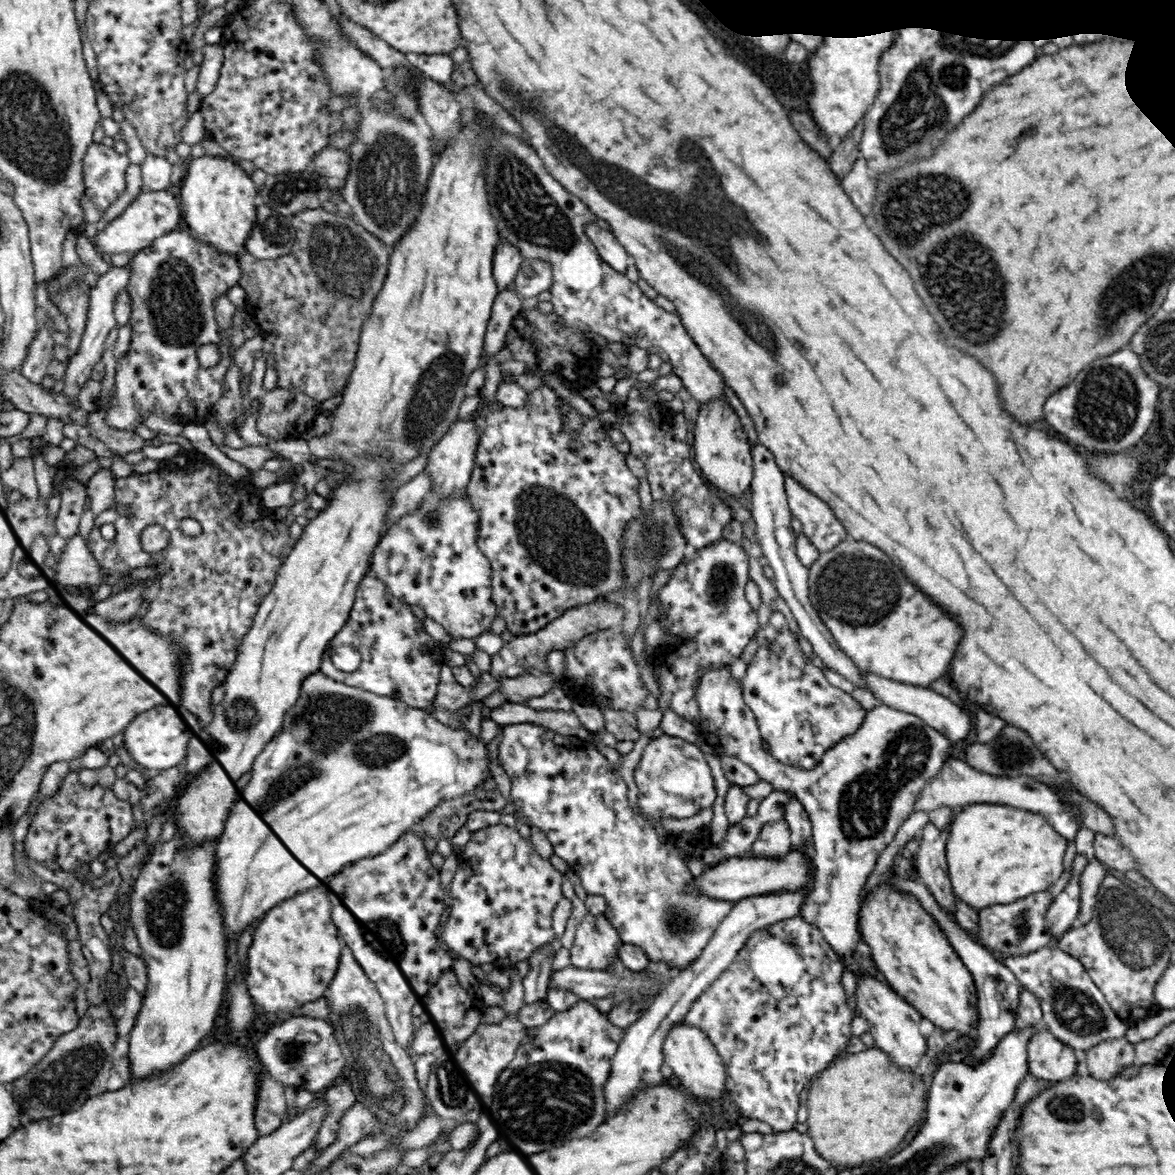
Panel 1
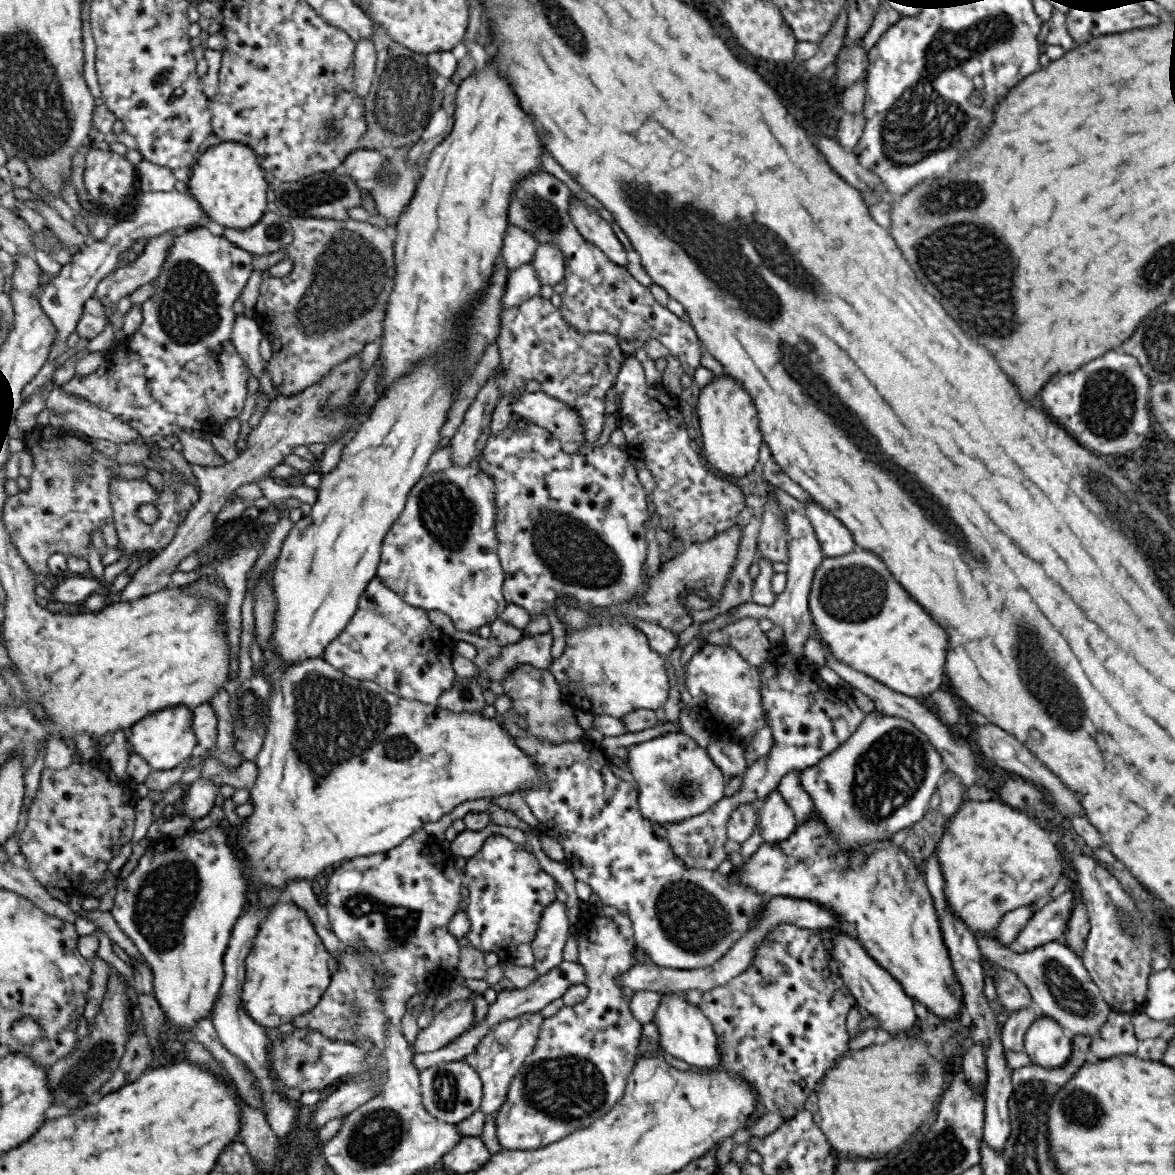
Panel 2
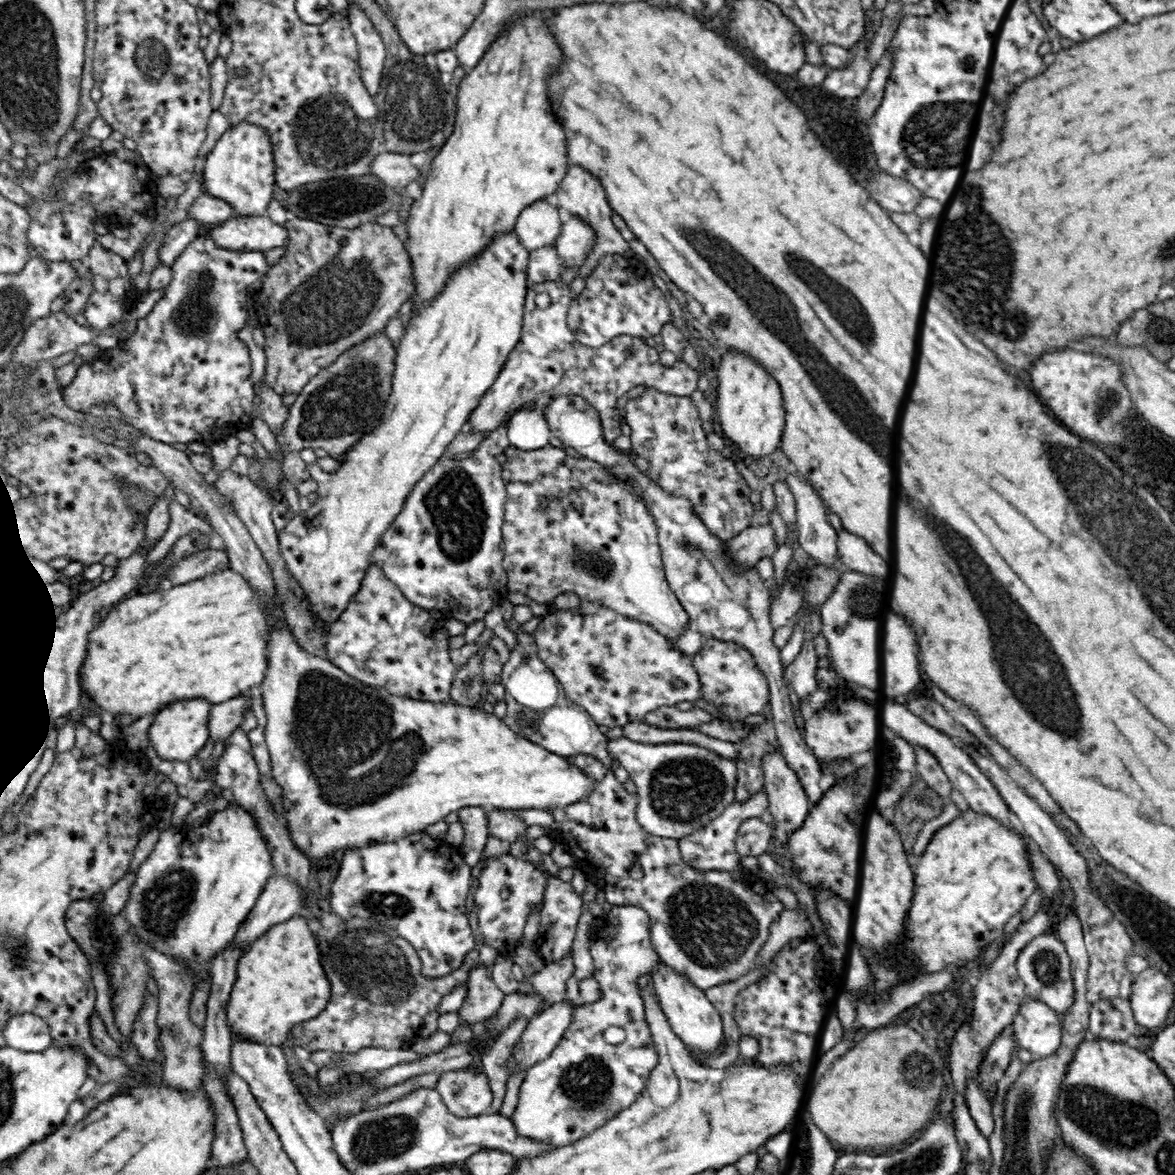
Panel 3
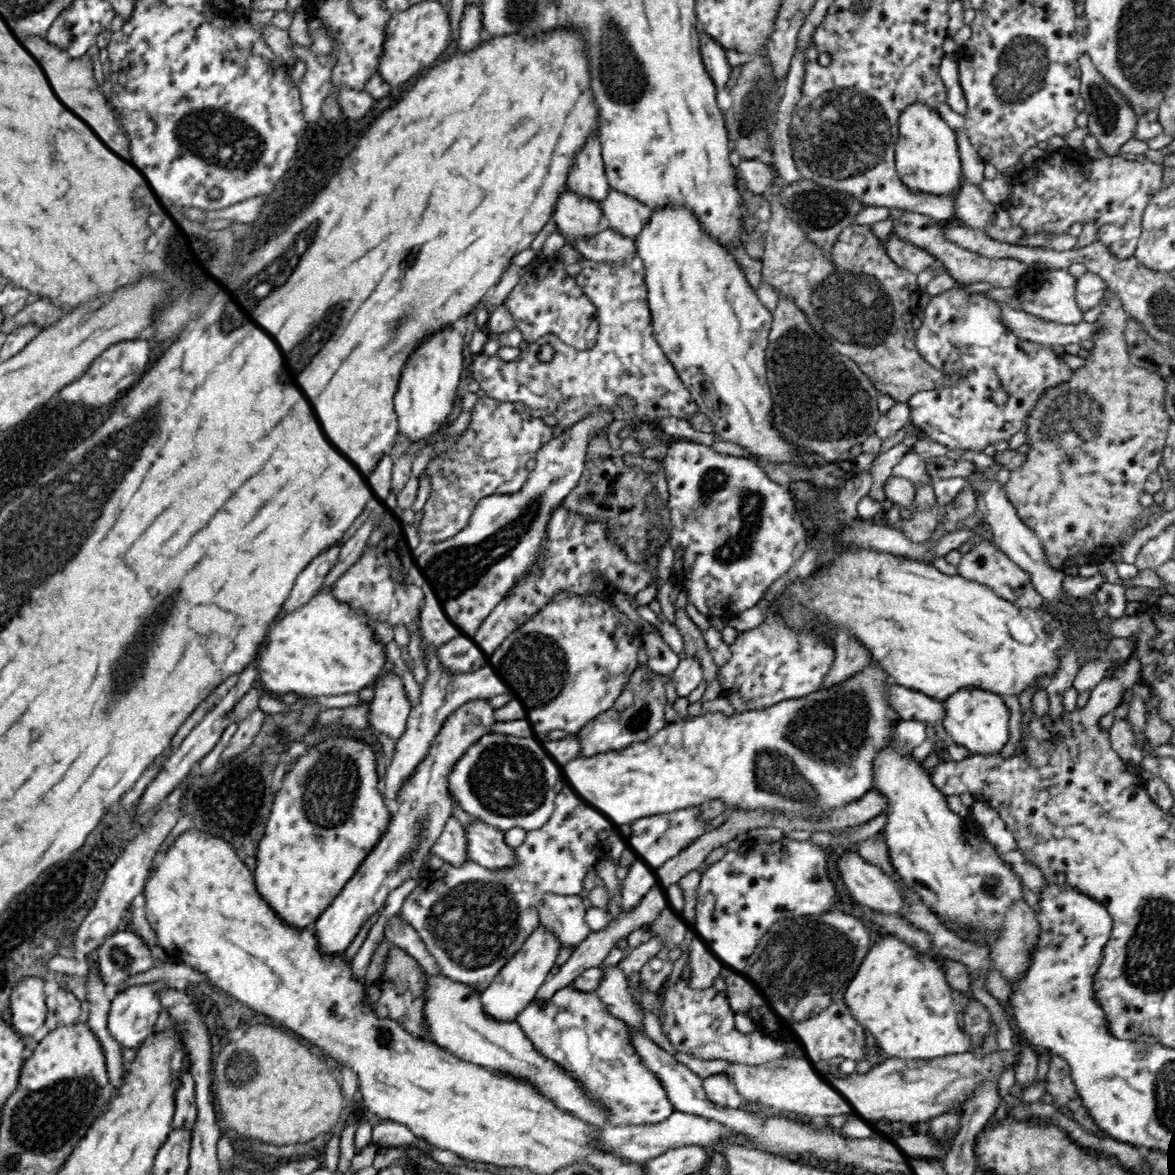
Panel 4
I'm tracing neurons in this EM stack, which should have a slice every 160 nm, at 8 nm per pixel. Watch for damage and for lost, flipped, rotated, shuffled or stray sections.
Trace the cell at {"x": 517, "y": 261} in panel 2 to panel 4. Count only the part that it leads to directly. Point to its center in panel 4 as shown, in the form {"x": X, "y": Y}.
{"x": 624, "y": 215}

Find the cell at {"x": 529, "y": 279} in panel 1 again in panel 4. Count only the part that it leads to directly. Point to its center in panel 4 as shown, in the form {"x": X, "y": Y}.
{"x": 579, "y": 218}

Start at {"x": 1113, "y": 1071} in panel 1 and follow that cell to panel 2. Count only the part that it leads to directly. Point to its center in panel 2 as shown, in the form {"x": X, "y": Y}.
{"x": 1116, "y": 1037}

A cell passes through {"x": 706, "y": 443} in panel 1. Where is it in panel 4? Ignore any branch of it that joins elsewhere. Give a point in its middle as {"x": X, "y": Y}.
{"x": 426, "y": 396}

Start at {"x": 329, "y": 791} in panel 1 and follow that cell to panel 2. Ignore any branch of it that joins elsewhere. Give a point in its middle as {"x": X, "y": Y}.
{"x": 348, "y": 771}

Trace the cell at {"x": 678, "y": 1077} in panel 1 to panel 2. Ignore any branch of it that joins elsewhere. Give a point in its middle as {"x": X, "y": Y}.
{"x": 685, "y": 1033}

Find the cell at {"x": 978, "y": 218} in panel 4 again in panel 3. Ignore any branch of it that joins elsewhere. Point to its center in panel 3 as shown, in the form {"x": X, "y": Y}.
{"x": 181, "y": 235}

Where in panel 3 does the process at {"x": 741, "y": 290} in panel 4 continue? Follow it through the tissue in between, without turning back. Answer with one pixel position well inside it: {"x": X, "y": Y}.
{"x": 450, "y": 355}

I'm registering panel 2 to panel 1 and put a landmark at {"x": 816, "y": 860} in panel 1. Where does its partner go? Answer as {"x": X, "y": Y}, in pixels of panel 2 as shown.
{"x": 819, "y": 858}

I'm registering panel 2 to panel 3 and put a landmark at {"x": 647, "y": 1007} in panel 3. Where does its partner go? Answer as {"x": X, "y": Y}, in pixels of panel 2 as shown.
{"x": 635, "y": 1005}

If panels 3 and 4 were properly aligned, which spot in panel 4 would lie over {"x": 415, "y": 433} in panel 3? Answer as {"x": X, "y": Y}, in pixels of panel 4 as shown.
{"x": 760, "y": 435}

